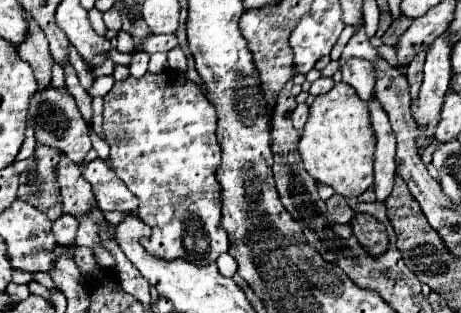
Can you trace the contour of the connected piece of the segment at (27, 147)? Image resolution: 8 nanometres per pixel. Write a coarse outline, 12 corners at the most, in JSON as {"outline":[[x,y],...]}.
{"outline":[[26,129],[26,139],[18,159],[28,159],[34,155],[36,143],[34,133]]}

